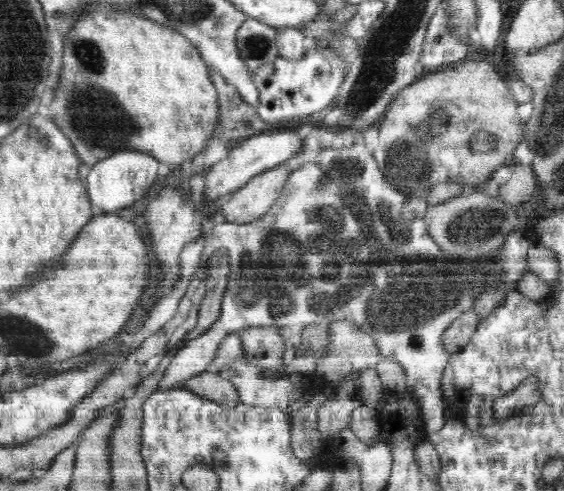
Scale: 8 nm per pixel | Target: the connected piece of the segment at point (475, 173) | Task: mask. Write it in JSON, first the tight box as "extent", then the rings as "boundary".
{"extent":[374,61,539,206],"boundary":[[[463,61],[463,66],[457,66],[457,70],[444,68],[439,72],[428,72],[425,77],[415,80],[399,92],[381,119],[374,151],[374,159],[380,171],[393,188],[410,199],[417,196],[417,199],[425,200],[429,190],[439,183],[458,182],[466,192],[472,191],[483,188],[498,168],[511,164],[512,175],[506,184],[500,186],[500,199],[504,204],[513,206],[534,200],[539,184],[530,166],[530,148],[519,136],[521,120],[517,110],[518,102],[511,97],[508,82],[491,70],[493,66],[485,61]]]}

